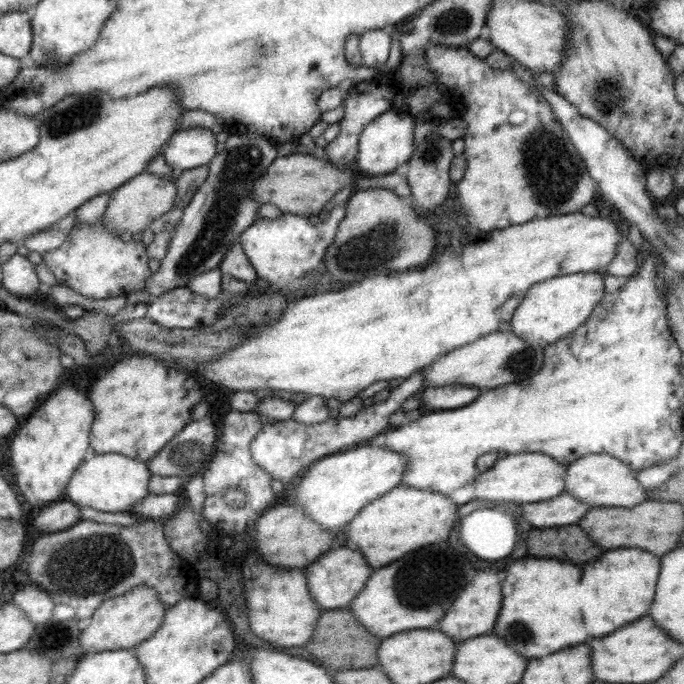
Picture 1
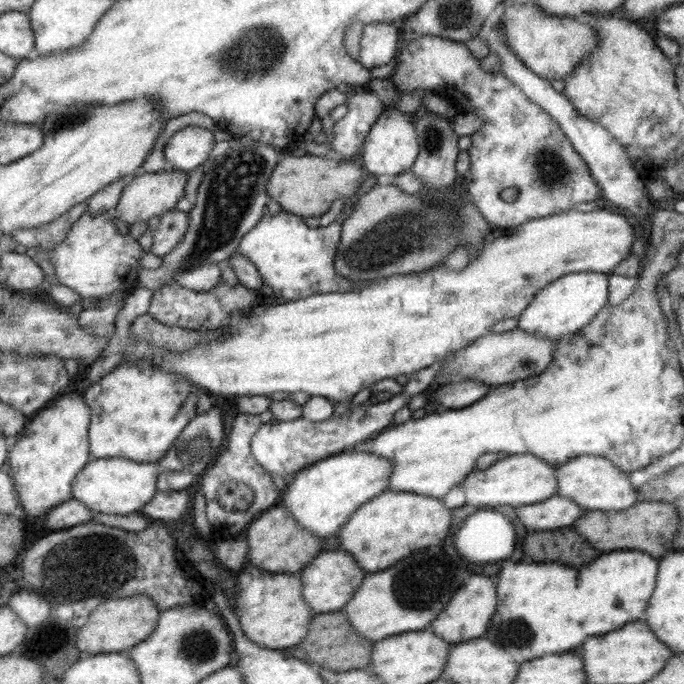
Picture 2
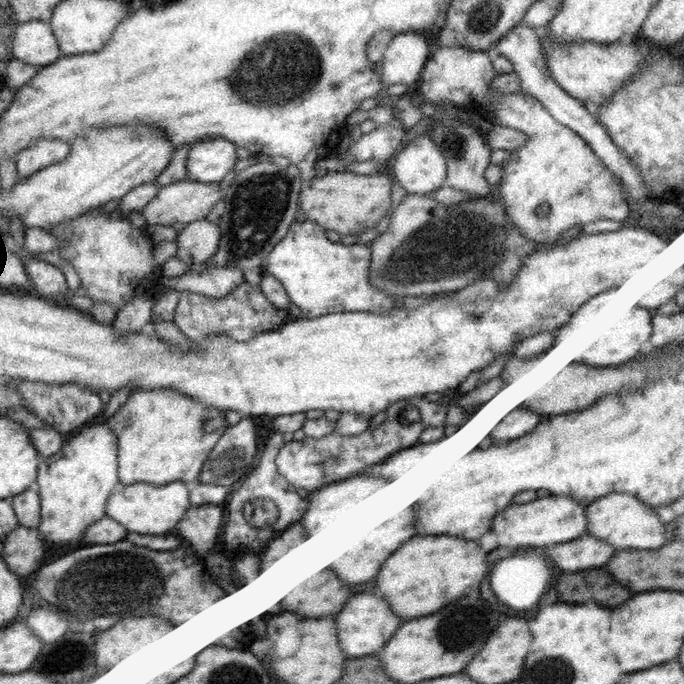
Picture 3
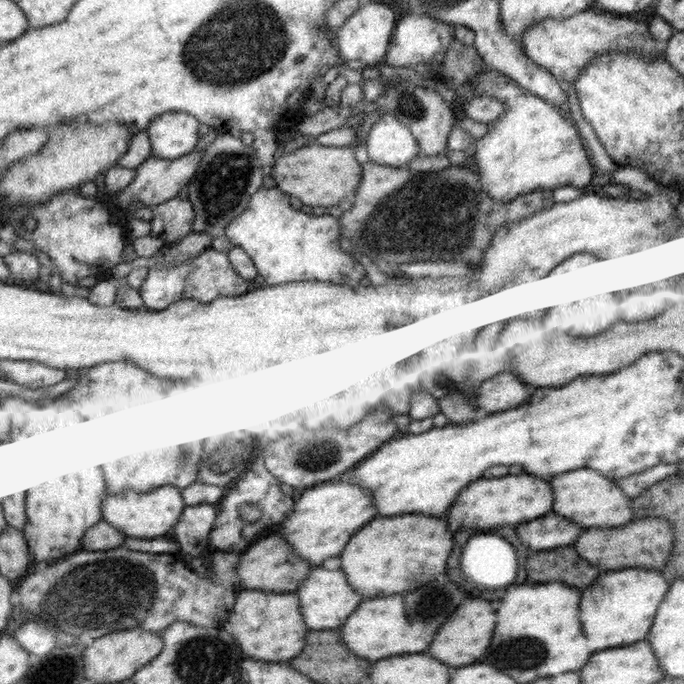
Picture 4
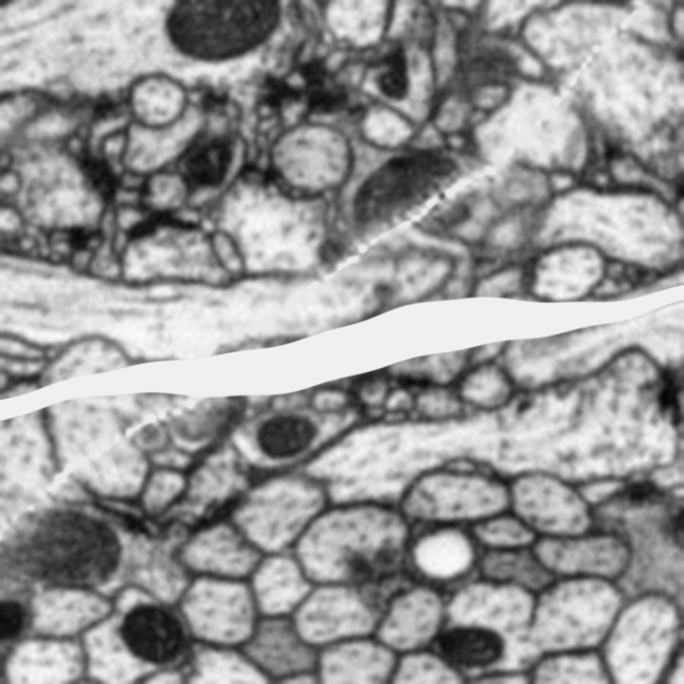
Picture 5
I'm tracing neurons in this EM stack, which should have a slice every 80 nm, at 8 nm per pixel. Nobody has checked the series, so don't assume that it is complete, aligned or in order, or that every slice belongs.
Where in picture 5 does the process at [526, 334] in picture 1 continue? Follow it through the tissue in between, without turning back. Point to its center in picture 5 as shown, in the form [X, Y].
[564, 276]

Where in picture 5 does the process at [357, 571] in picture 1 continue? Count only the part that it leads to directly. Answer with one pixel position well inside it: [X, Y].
[278, 586]

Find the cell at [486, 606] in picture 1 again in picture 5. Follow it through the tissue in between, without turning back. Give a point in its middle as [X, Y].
[413, 619]

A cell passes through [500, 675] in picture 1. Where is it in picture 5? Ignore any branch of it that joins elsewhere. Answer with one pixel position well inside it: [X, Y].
[425, 679]

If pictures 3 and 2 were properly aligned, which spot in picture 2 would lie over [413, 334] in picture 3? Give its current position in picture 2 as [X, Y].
[387, 315]

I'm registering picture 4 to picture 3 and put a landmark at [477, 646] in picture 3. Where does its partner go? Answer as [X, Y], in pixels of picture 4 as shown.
[449, 624]

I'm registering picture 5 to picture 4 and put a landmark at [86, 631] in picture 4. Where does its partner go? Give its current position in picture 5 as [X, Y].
[38, 579]

